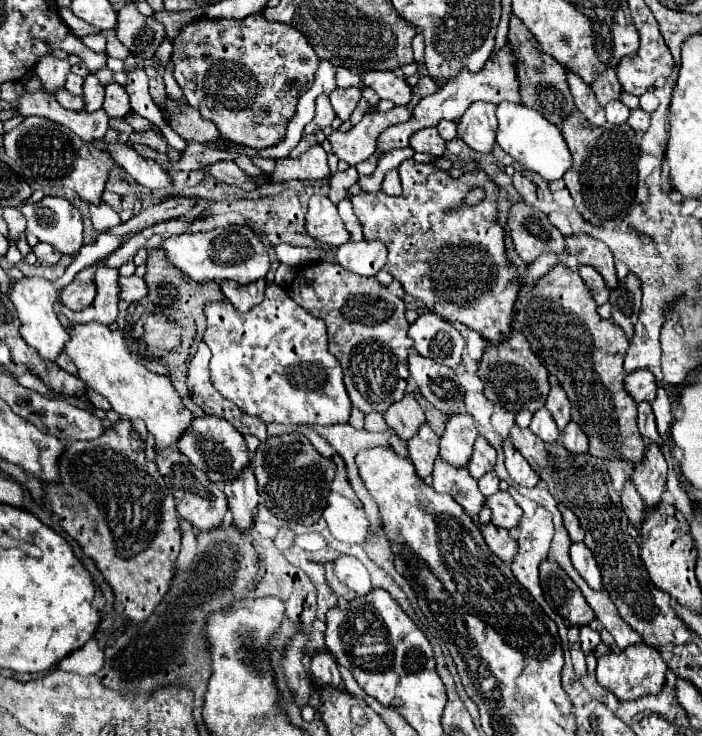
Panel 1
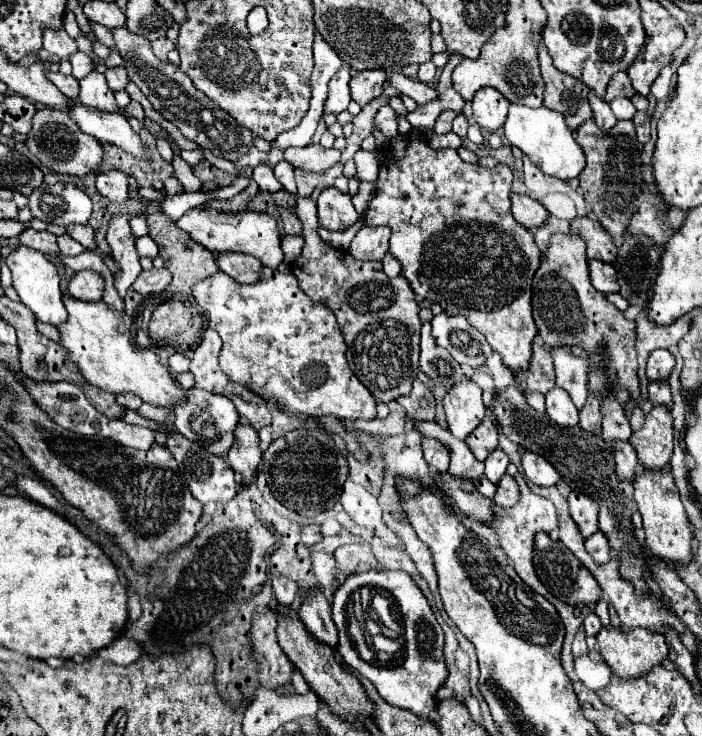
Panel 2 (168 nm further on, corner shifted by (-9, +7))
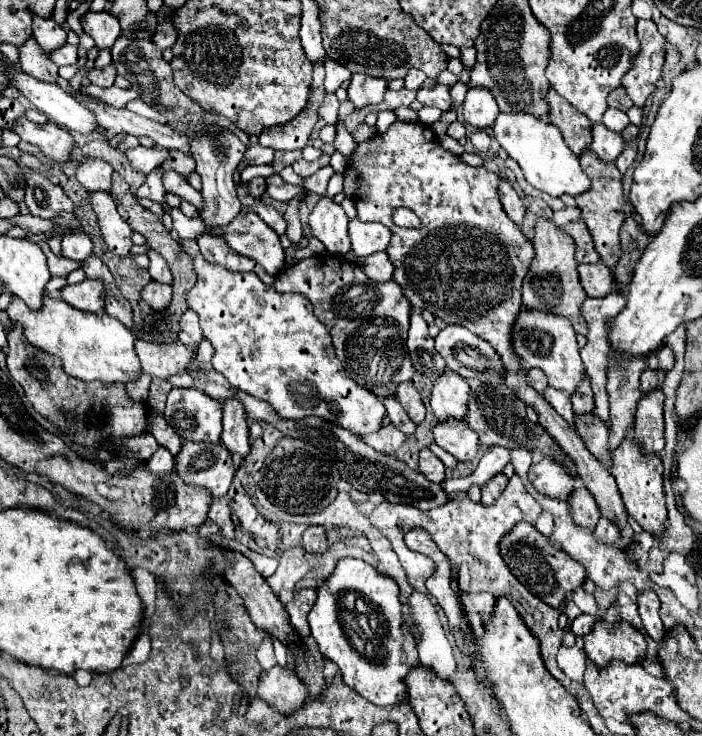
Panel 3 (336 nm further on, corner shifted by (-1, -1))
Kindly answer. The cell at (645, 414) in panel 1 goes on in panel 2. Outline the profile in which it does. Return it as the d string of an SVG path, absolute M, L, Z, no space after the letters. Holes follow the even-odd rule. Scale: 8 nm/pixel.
M667 380L649 384L649 402L671 406L671 392L669 392L669 382Z

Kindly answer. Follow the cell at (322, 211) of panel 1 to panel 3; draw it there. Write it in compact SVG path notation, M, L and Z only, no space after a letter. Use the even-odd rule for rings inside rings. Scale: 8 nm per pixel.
M321 196L309 214L309 226L313 236L317 236L331 254L345 256L349 252L349 236L347 236L347 214L345 210L333 202L329 196Z

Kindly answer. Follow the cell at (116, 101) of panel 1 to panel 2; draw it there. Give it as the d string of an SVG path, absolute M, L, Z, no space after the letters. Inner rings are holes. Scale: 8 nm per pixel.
M117 66L117 68L107 68L105 72L105 78L107 78L107 86L115 92L115 90L123 90L125 84L129 82L127 78L127 72L123 66Z

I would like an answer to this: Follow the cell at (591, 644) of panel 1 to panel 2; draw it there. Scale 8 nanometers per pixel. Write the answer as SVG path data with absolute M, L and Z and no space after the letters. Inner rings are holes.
M589 612L589 614L585 616L585 620L583 620L583 628L585 628L585 632L587 632L589 636L595 636L595 634L601 630L601 620L597 618L595 612Z

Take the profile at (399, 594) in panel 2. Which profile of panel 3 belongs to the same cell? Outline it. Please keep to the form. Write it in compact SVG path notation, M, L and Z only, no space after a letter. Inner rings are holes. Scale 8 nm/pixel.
M343 558L337 562L333 574L325 582L327 586L319 588L317 602L313 610L309 612L309 626L311 634L319 644L319 650L325 658L333 660L347 686L357 690L365 700L369 700L375 706L387 708L387 706L401 706L407 702L407 684L405 676L411 672L411 668L419 666L417 656L417 642L411 626L403 618L403 604L399 600L399 586L395 580L387 578L385 574L375 572L373 566L369 566L363 560L357 558ZM355 602L369 602L369 626L375 632L375 658L365 658L361 652L353 648L353 642L349 634L343 628L341 622L341 610L349 610L347 604L353 604L351 610L355 610Z

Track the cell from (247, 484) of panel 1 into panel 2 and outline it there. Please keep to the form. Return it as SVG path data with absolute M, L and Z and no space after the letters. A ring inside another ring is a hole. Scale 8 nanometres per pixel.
M241 422L237 426L237 440L233 442L233 448L229 448L227 452L227 462L241 476L243 484L255 478L261 462L261 450L257 430L249 428L249 424Z

